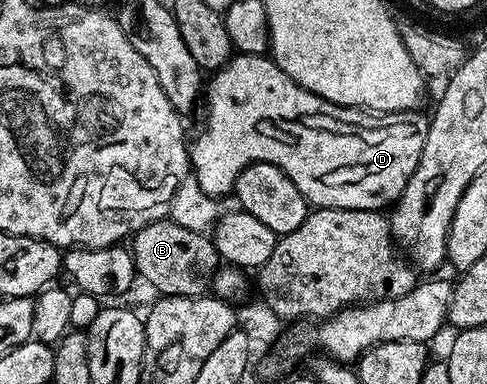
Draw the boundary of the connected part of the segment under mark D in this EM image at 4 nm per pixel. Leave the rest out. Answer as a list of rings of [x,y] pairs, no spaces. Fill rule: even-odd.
[[[234,53],[220,70],[212,71],[210,78],[213,79],[210,82],[208,79],[207,85],[203,90],[203,102],[209,105],[205,110],[205,127],[198,132],[197,139],[194,142],[192,139],[189,146],[191,174],[198,178],[199,187],[207,194],[214,196],[228,195],[232,191],[239,172],[243,172],[243,168],[247,168],[251,162],[266,162],[267,164],[278,166],[293,181],[295,188],[299,188],[299,192],[305,197],[305,201],[309,203],[310,207],[327,210],[380,211],[382,208],[396,202],[397,197],[403,192],[407,180],[415,172],[415,168],[419,164],[419,156],[423,152],[423,144],[427,140],[427,128],[429,127],[429,118],[426,115],[421,115],[422,111],[420,109],[402,110],[395,114],[381,114],[378,117],[376,113],[364,108],[340,106],[334,102],[328,102],[317,94],[311,93],[307,88],[303,88],[295,80],[291,80],[291,76],[287,76],[287,72],[280,70],[272,57],[265,54]]]

